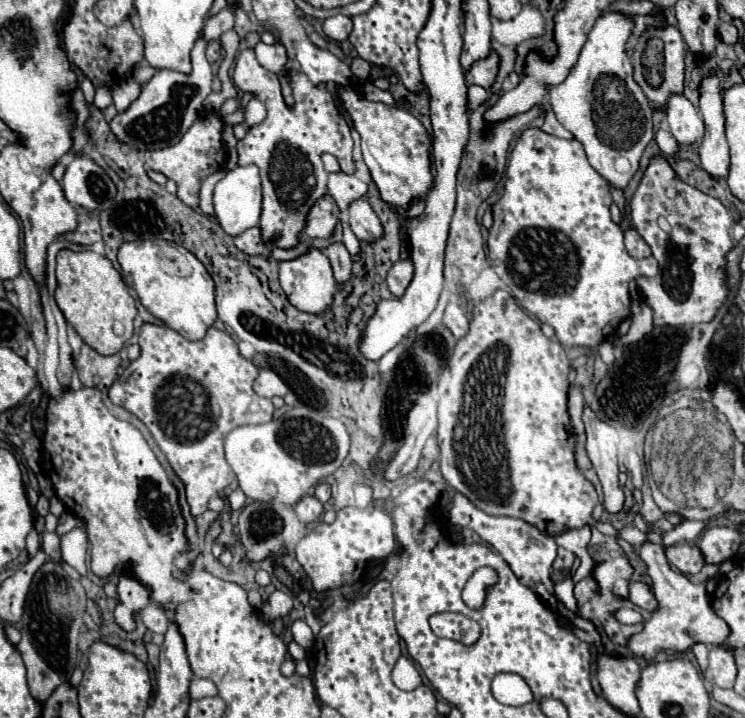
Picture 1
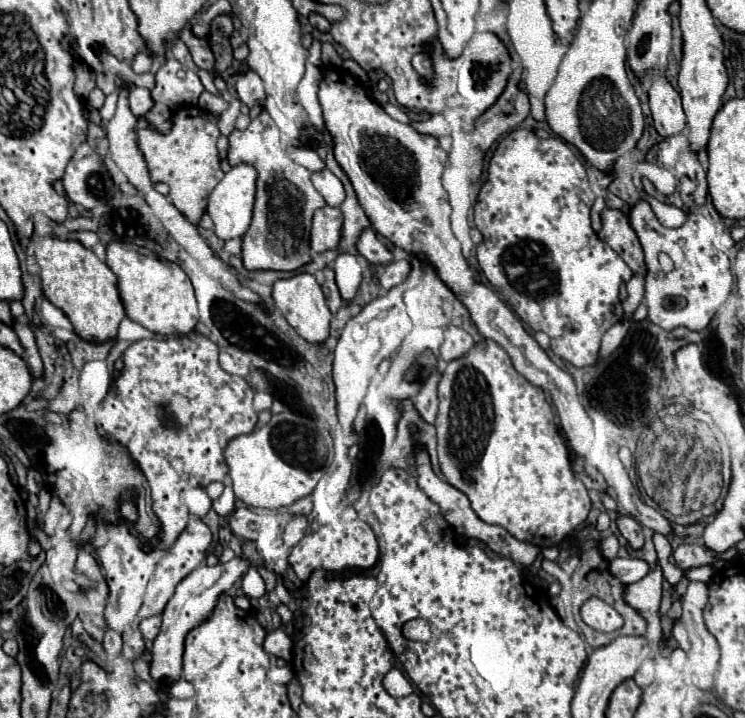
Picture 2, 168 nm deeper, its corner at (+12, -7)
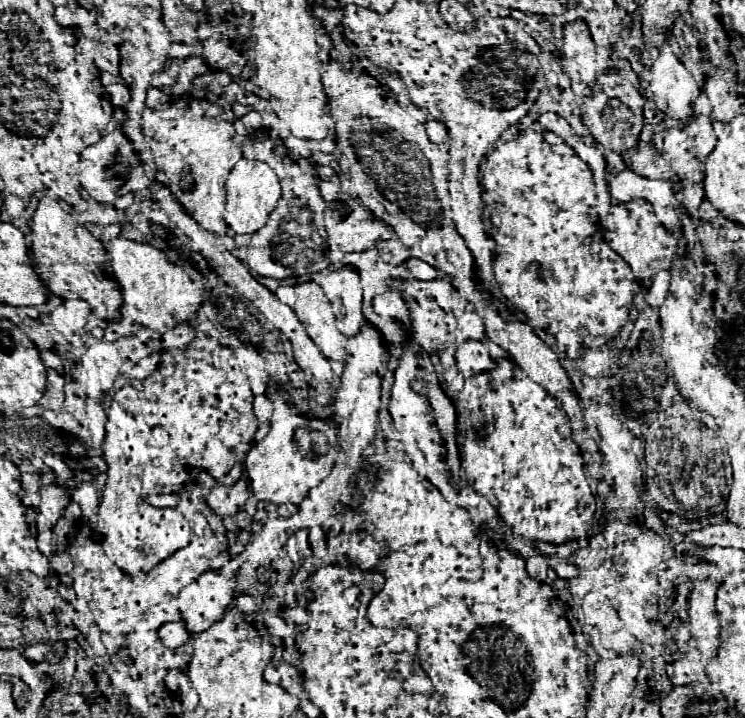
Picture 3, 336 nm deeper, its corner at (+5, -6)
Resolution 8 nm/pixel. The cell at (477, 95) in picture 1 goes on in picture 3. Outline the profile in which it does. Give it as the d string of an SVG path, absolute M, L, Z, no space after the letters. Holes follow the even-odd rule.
M425 119L423 129L425 129L425 133L427 133L427 137L431 141L435 141L435 143L445 143L447 141L447 129L445 129L445 125L441 121Z

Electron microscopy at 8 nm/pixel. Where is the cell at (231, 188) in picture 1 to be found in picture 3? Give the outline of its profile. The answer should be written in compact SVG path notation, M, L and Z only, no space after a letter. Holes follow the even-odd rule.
M241 159L237 161L227 181L227 207L223 211L223 221L227 223L233 235L246 235L249 238L265 225L279 195L281 195L279 179L269 165L265 165L263 161Z

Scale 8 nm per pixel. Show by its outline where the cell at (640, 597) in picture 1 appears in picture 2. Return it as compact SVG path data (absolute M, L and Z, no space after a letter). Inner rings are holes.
M659 563L648 573L644 580L630 584L628 592L624 594L624 598L628 600L628 604L632 604L632 608L636 608L638 612L644 612L644 618L648 620L648 632L646 638L652 646L652 650L658 650L660 638L662 638L662 628L660 628L660 616L658 616L658 608L660 608L660 596L662 596L662 584L664 577Z

